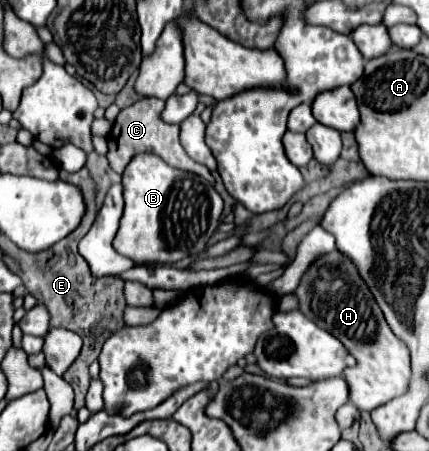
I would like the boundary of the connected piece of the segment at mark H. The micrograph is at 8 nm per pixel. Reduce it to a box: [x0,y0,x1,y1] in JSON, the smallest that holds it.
[293,251,409,411]

